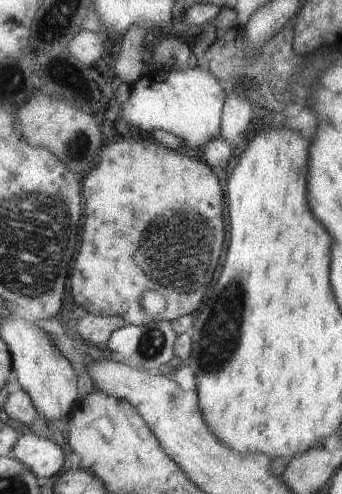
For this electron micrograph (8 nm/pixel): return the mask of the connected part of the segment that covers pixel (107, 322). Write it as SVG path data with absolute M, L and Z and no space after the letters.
M86 313L78 319L75 332L84 342L105 348L109 336L116 330L126 325L122 317L96 317Z

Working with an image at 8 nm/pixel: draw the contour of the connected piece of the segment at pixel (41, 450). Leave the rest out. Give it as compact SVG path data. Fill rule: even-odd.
M20 434L10 456L22 463L36 478L57 475L64 464L64 453L60 446L49 438L32 434Z

